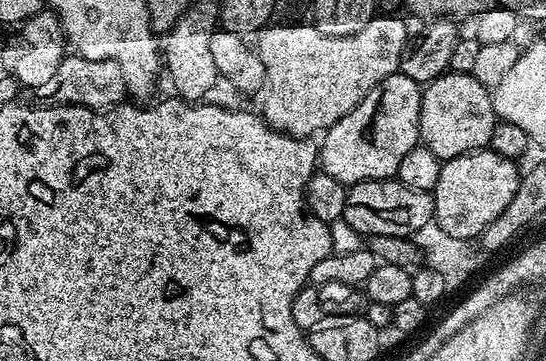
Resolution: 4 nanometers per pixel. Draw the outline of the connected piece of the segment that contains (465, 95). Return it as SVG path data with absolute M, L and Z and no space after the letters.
M446 72L423 86L420 95L420 140L440 162L458 155L473 153L475 149L487 149L492 144L496 112L492 106L489 86L479 81L479 76L470 73Z

